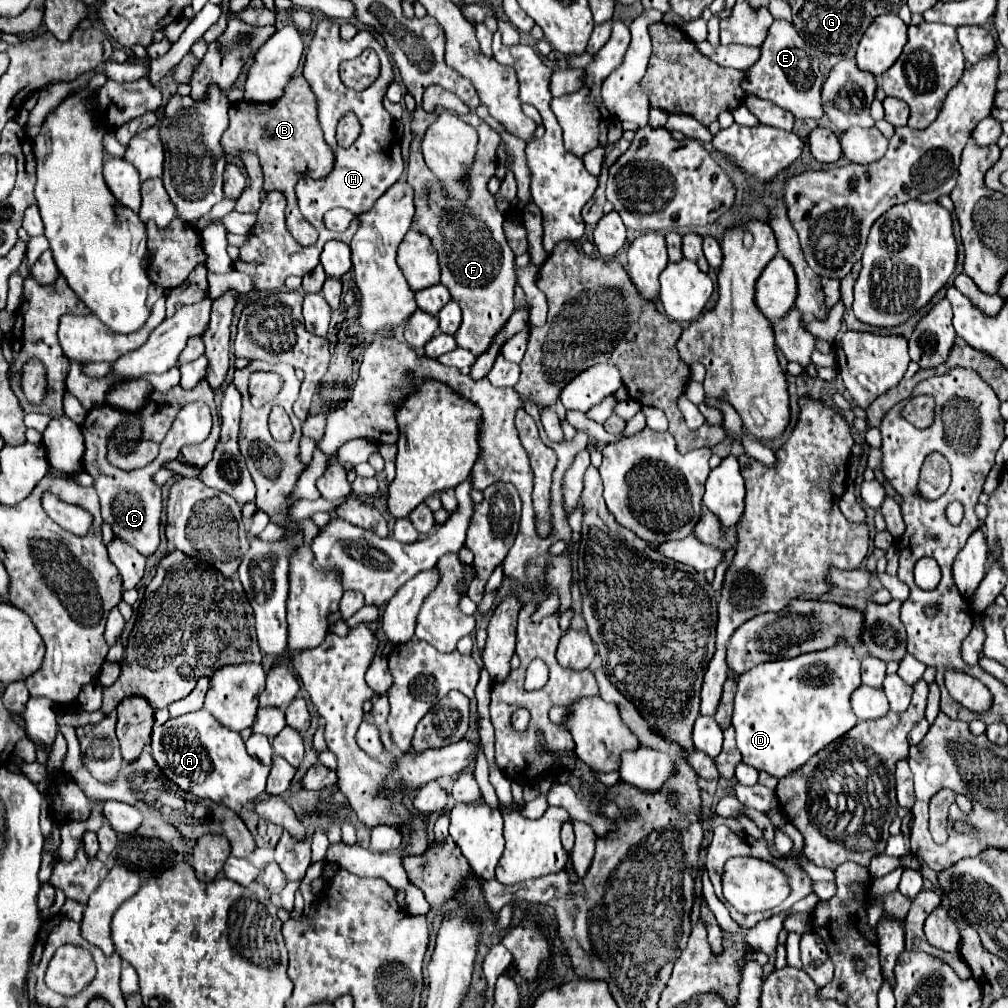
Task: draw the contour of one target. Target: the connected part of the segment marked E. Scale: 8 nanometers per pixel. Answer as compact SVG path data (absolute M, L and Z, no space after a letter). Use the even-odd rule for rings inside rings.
M774 20L760 50L762 50L760 60L746 72L742 88L746 88L748 94L762 96L764 100L778 104L780 108L790 110L800 120L820 118L822 116L820 66L814 60L816 54L806 48L806 42L800 38L794 26L788 20Z

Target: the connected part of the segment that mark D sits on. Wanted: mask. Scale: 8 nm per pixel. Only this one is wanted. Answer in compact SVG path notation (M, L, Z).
M842 642L830 650L810 652L790 660L756 664L754 668L738 676L738 690L734 700L732 726L736 728L736 742L742 760L758 772L768 772L778 780L794 774L796 768L802 768L824 746L838 740L856 726L856 716L850 708L850 696L858 686L860 660L854 656L854 650Z

